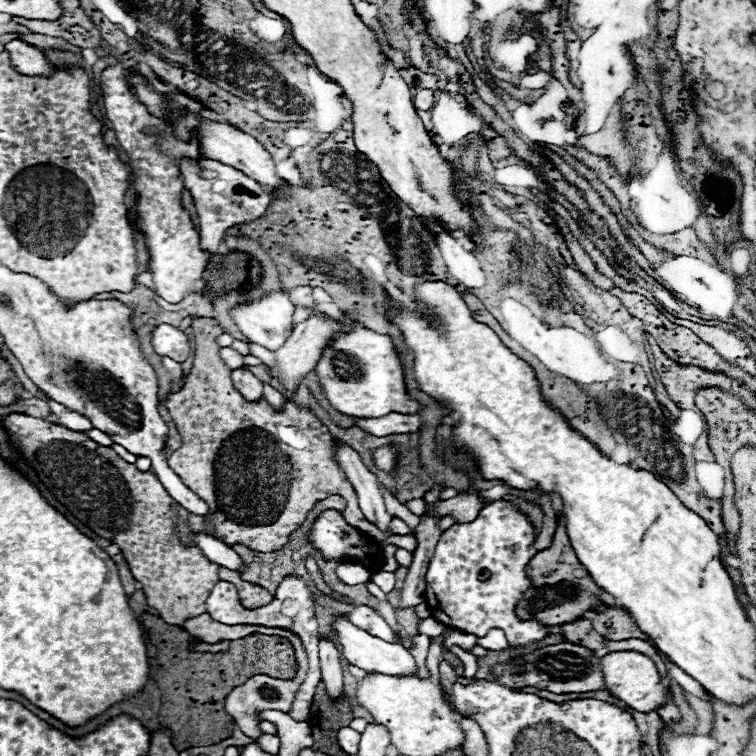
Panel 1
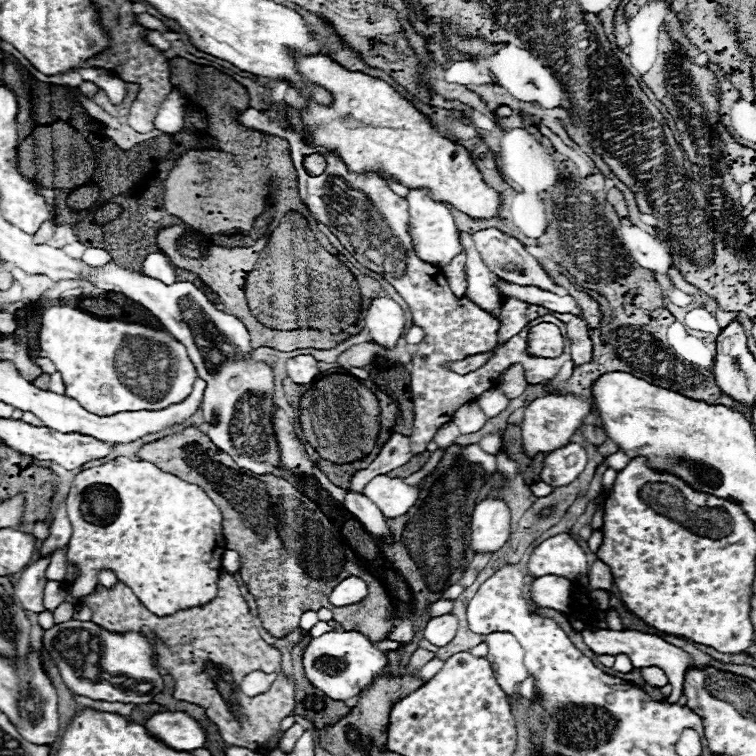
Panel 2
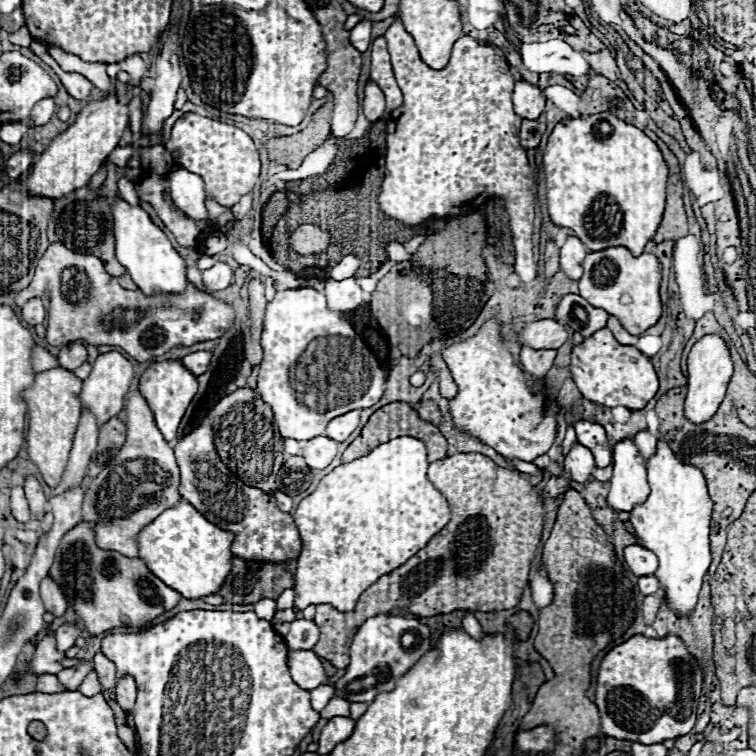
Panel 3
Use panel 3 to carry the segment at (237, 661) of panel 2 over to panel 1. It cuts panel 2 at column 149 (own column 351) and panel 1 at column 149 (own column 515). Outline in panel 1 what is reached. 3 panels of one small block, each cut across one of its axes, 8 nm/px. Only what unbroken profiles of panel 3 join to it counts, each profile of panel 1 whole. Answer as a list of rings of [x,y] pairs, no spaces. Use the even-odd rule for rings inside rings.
[[[10,414],[2,418],[2,428],[8,432],[10,444],[16,448],[16,452],[22,454],[20,458],[26,460],[26,464],[34,466],[38,462],[38,466],[42,466],[42,480],[52,480],[52,490],[58,496],[58,502],[66,508],[66,512],[80,520],[84,526],[88,526],[100,538],[106,538],[122,548],[132,576],[142,584],[146,604],[158,610],[160,618],[166,624],[182,626],[184,620],[206,612],[206,598],[210,590],[220,582],[220,566],[210,562],[198,546],[184,546],[180,542],[180,538],[176,536],[178,516],[172,510],[176,502],[152,472],[138,470],[134,464],[122,460],[112,448],[100,446],[90,440],[84,432],[74,432],[60,424],[50,424],[42,418]]]

